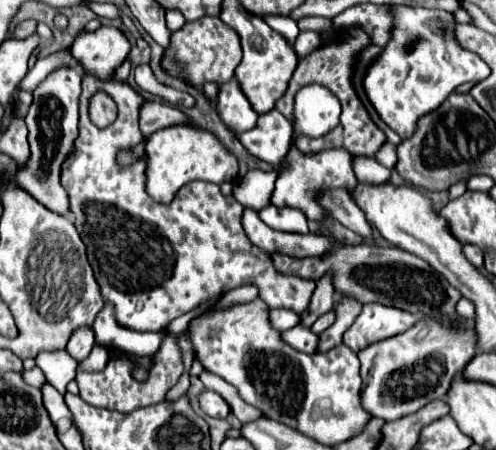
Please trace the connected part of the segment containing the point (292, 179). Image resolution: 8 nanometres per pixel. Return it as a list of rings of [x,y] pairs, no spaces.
[[[292,141],[290,151],[284,157],[284,167],[278,169],[278,179],[270,203],[292,205],[302,209],[310,221],[324,221],[324,217],[328,217],[328,211],[320,205],[322,193],[330,189],[346,189],[348,193],[352,193],[358,185],[358,179],[352,169],[352,159],[354,157],[348,151],[320,151],[314,155],[306,155]]]

